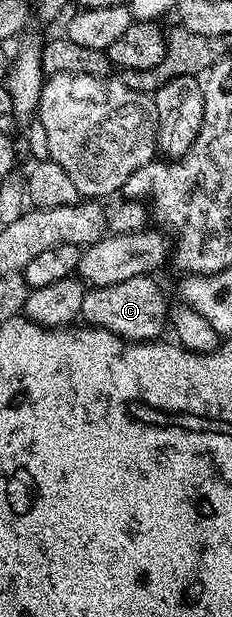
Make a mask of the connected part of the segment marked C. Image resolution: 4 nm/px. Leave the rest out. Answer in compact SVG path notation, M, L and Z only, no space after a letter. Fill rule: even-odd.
M141 274L132 276L132 280L120 280L120 284L87 289L80 315L81 321L85 325L112 332L128 342L152 342L161 339L163 337L162 329L165 331L168 326L168 301L166 302L161 288L153 282L154 280L151 275Z

